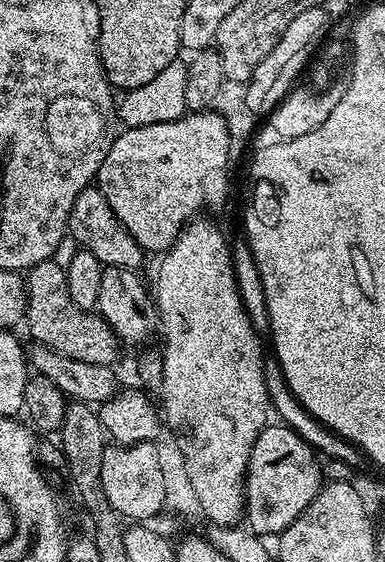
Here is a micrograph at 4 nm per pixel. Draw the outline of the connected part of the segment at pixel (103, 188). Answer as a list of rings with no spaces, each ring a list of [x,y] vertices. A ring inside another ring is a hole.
[[[215,109],[197,110],[195,112],[184,113],[180,118],[174,119],[173,122],[146,124],[142,127],[127,127],[121,129],[117,133],[114,144],[110,144],[110,152],[106,152],[106,160],[102,160],[102,168],[98,168],[96,173],[95,185],[102,192],[102,196],[106,196],[106,204],[110,204],[110,208],[114,208],[114,216],[118,216],[118,220],[122,220],[122,224],[126,228],[126,232],[130,232],[130,236],[134,236],[134,240],[138,240],[138,244],[145,252],[163,252],[169,250],[176,242],[176,237],[181,234],[185,226],[197,217],[207,206],[220,206],[228,198],[228,157],[232,154],[232,134],[228,131],[228,122],[222,115],[216,114]]]

